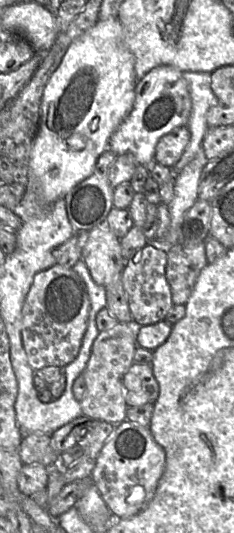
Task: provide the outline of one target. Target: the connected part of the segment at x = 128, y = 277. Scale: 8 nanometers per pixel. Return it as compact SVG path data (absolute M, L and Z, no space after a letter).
M165 241L148 242L135 256L126 261L122 271L123 287L127 293L132 319L141 326L165 320L174 306L169 283L166 279L167 250Z

